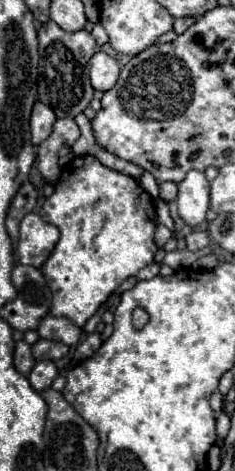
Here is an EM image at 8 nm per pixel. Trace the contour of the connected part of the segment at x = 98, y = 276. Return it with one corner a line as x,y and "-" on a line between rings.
85,155
73,159
67,167
61,169
61,175
55,183
55,191
43,203
39,215
47,219
47,223
55,225
61,231
61,237
49,255
49,259
41,265
41,273
51,287
51,309
53,317
67,317
77,327
83,327
85,321
95,315
95,311
105,303
105,299
131,275
137,275
139,269
153,263
153,255
157,245
153,241
153,231
157,225
157,215
153,207
153,199
141,185
119,171
103,167
95,157

